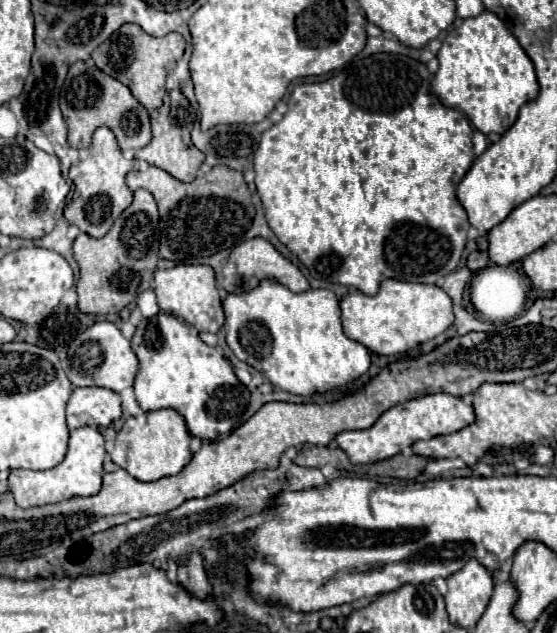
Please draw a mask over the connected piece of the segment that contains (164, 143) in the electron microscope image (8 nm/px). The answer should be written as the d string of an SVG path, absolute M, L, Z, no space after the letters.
M171 90L171 92L167 92L165 104L161 108L153 110L149 116L151 116L151 126L153 126L153 140L145 148L137 150L135 158L145 160L147 164L169 172L171 176L175 176L181 182L193 182L199 166L205 160L205 154L197 152L197 148L193 148L193 142L189 136L193 122L195 122L195 110L191 108L189 100L179 90Z

